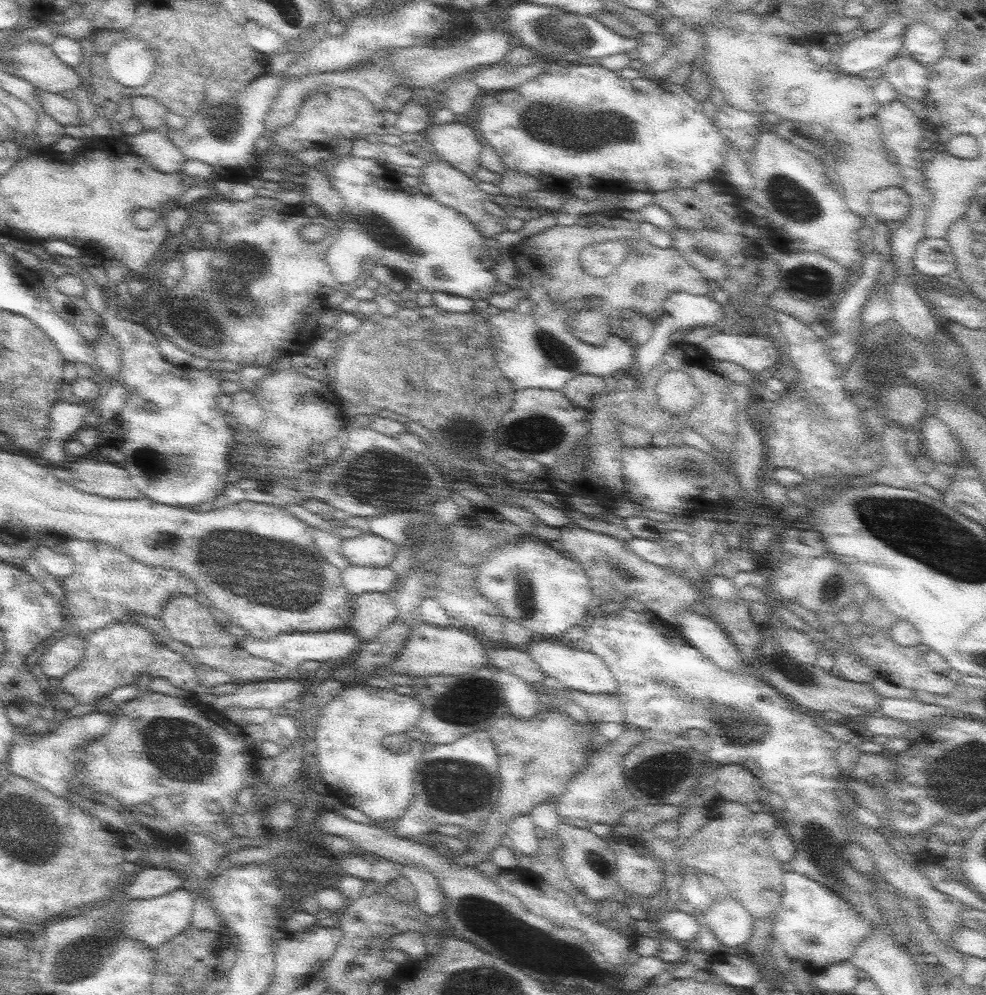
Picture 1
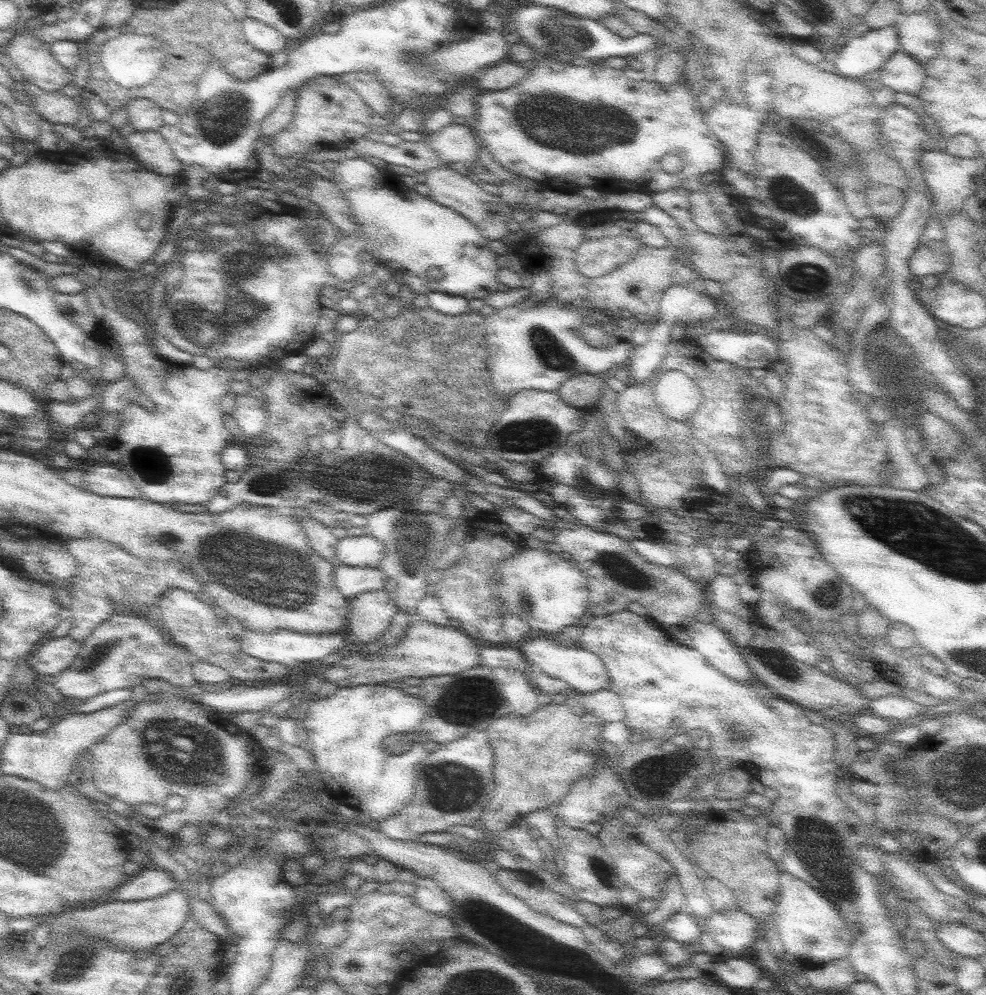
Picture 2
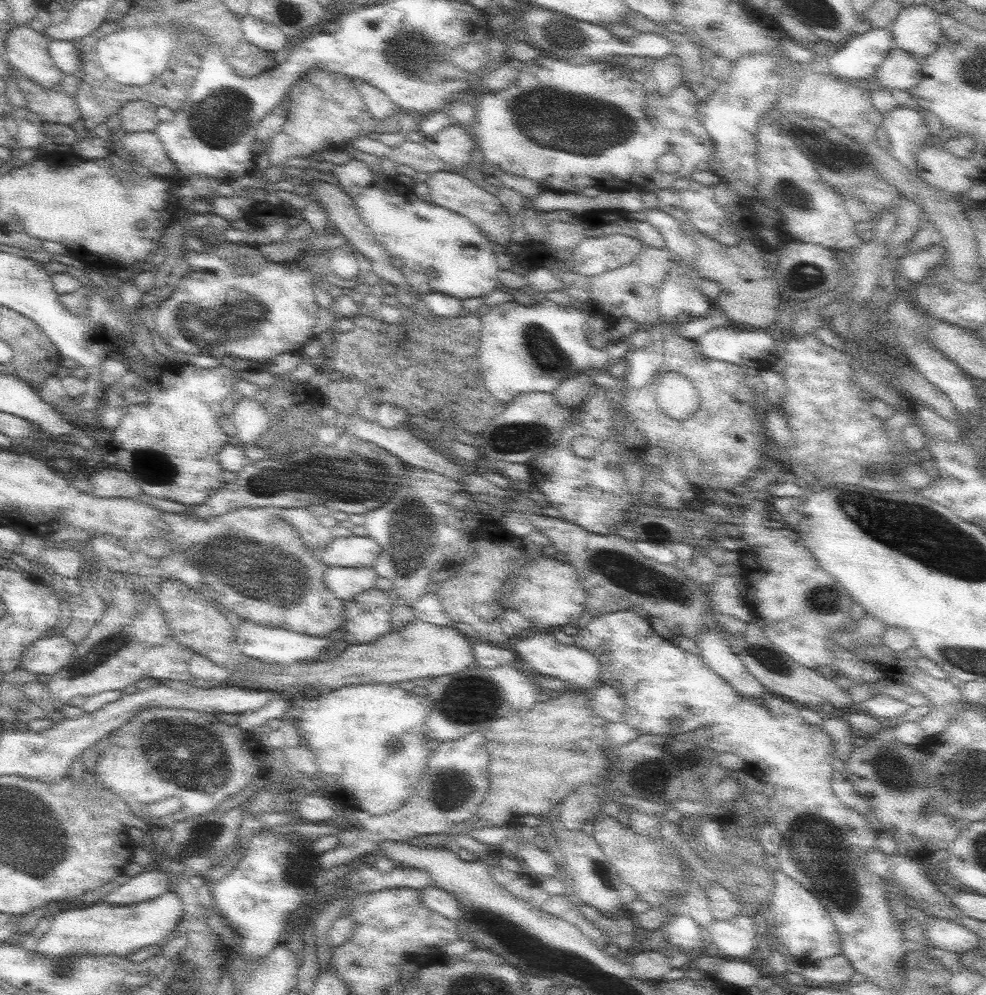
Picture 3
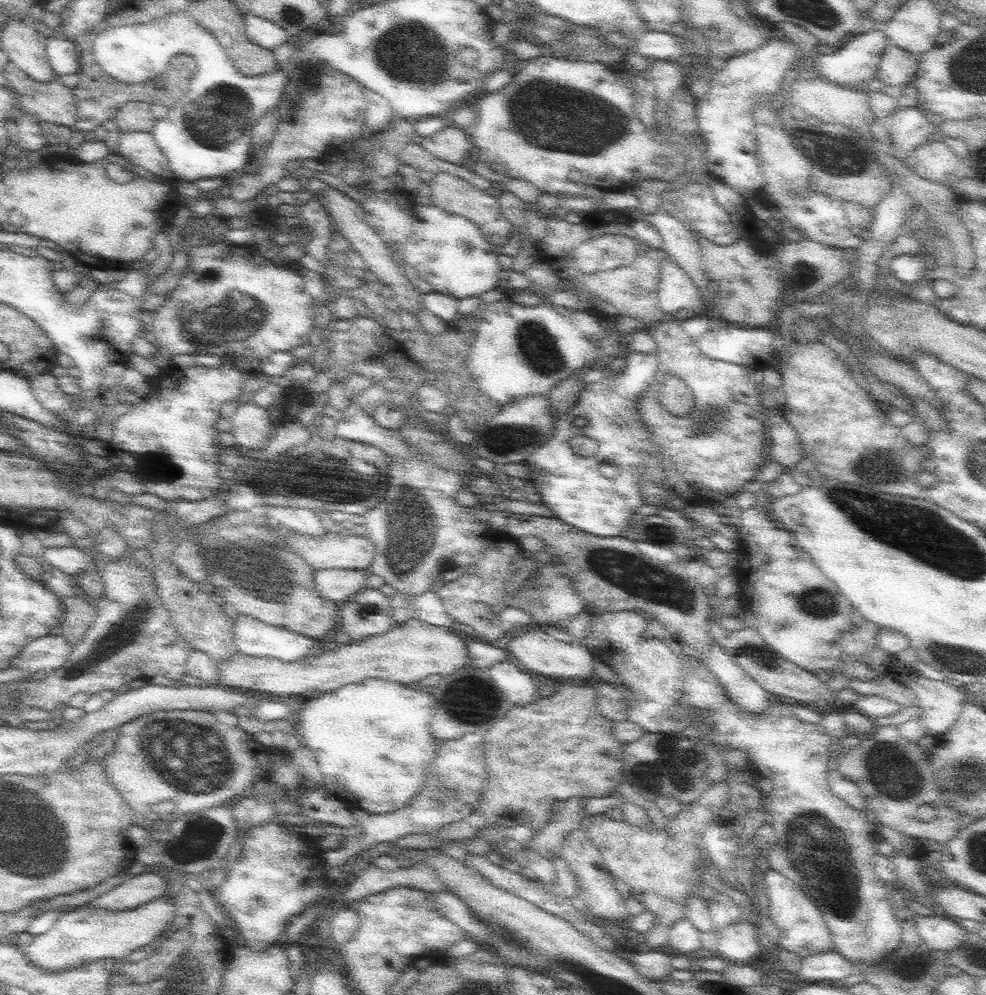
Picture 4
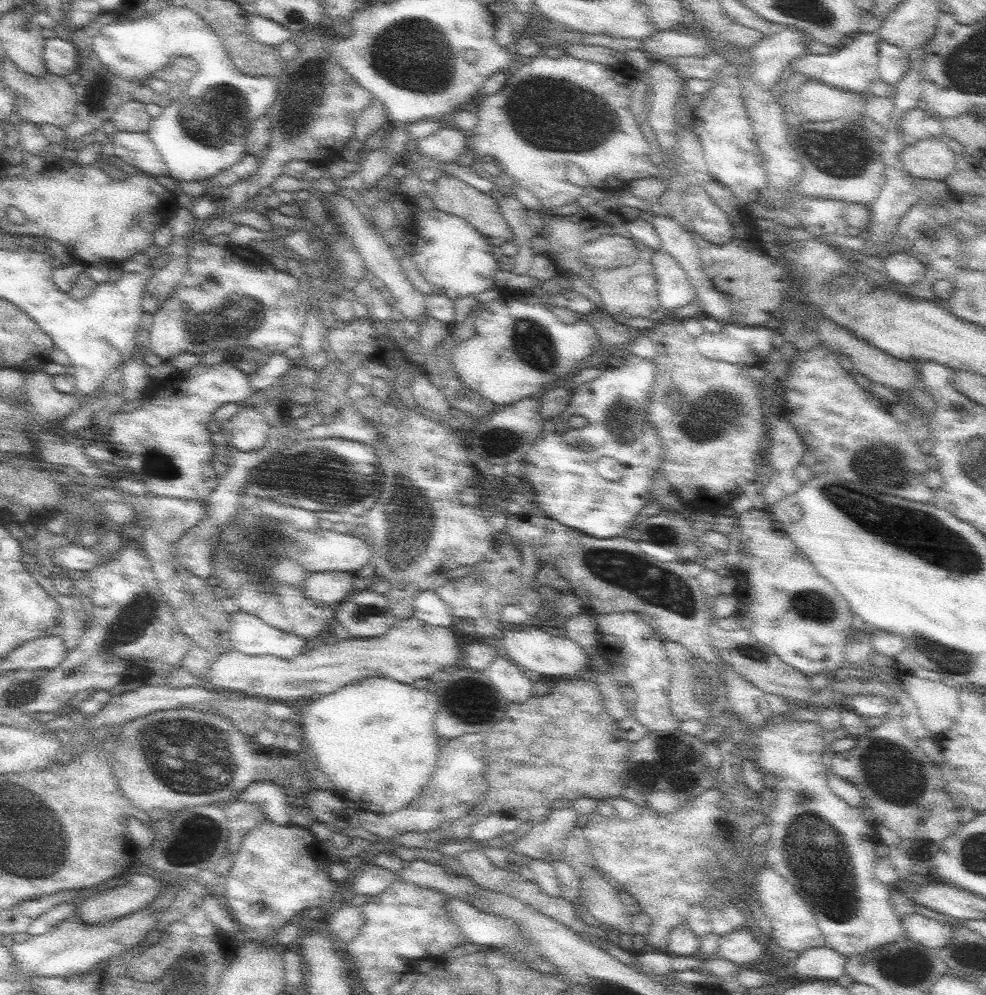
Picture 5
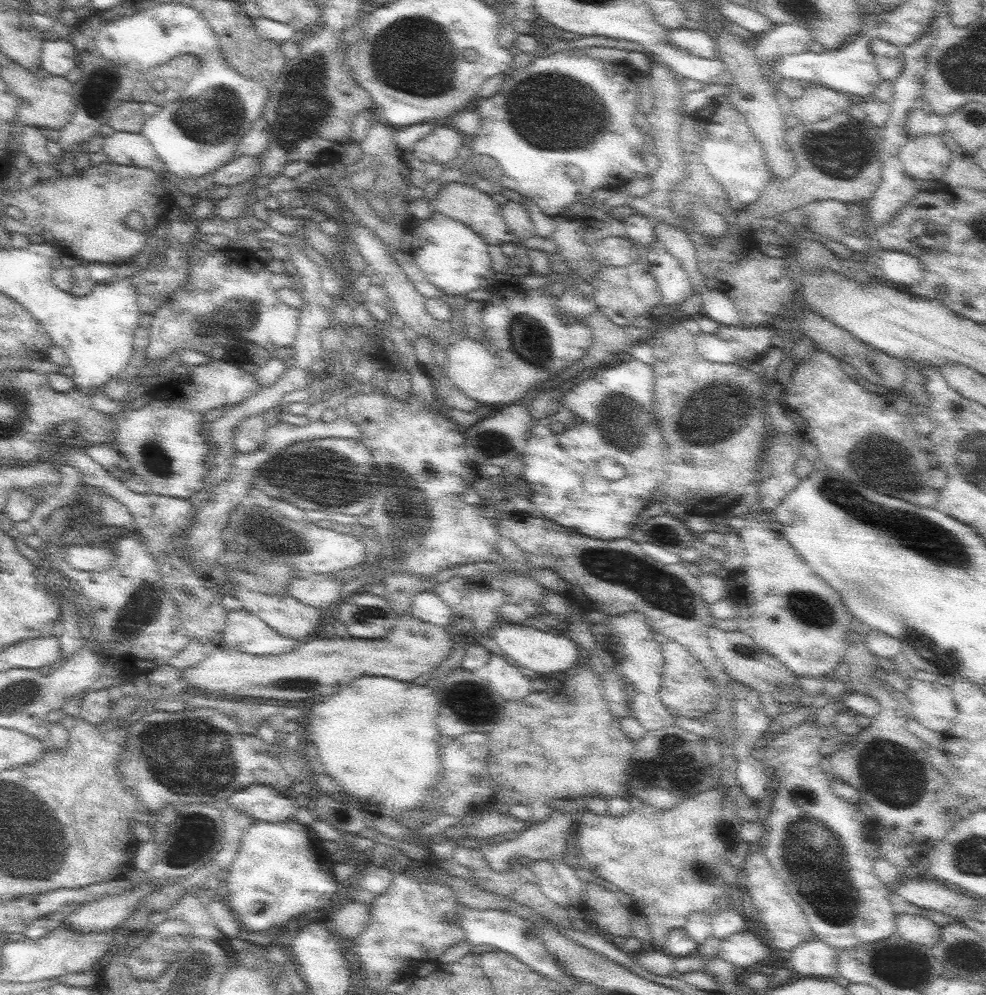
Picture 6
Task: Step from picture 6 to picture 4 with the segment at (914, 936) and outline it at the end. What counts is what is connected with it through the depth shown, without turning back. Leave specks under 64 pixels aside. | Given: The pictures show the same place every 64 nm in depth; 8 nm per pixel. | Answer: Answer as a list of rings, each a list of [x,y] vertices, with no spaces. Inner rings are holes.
[[[915,916],[915,934],[919,936],[919,940],[923,944],[927,944],[933,952],[945,952],[945,950],[953,950],[959,948],[967,936],[955,920],[951,920],[949,916]]]

